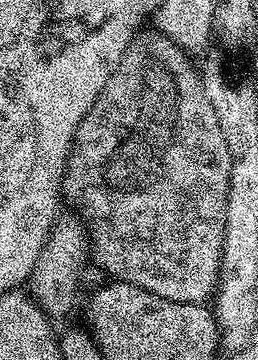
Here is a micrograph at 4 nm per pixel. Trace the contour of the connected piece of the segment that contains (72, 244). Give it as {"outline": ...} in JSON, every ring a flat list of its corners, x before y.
{"outline":[[74,211,60,212,51,225,49,235,41,247,41,255,37,255,37,263,29,278,29,293,48,318,63,317,71,309,75,301,75,289,71,280,83,269,83,264,89,261,89,238,87,226,82,217]]}

